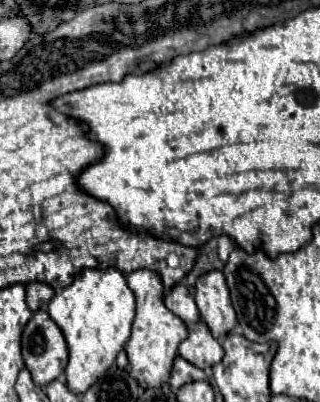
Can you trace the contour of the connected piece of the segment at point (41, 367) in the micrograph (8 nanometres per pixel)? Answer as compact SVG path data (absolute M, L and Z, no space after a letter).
M45 308L33 312L23 330L23 360L37 386L47 386L59 378L67 366L67 344L61 328Z

